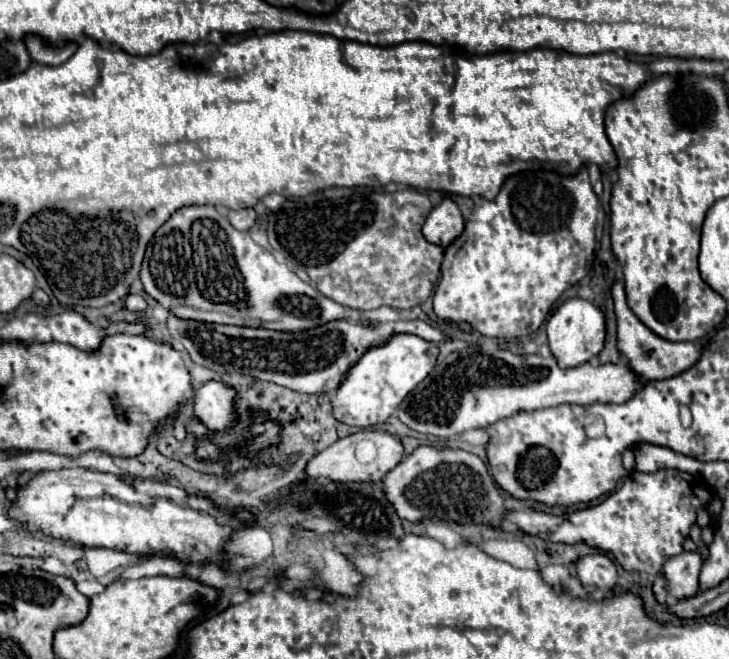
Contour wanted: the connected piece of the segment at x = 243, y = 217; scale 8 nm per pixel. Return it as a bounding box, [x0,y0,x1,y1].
[229,208,255,230]

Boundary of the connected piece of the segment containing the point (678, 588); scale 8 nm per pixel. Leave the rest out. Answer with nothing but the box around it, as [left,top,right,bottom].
[663,552,701,600]

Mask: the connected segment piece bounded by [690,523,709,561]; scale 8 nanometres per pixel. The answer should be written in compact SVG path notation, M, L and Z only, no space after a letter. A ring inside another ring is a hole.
M695 523L691 527L690 538L695 542L699 547L702 560L705 561L709 555L708 546L701 539L701 528Z

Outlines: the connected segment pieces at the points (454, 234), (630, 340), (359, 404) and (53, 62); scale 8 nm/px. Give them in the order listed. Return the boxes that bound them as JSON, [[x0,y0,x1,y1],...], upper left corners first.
[[423,198,463,248],[611,280,701,382],[331,334,439,426],[25,36,79,66]]

